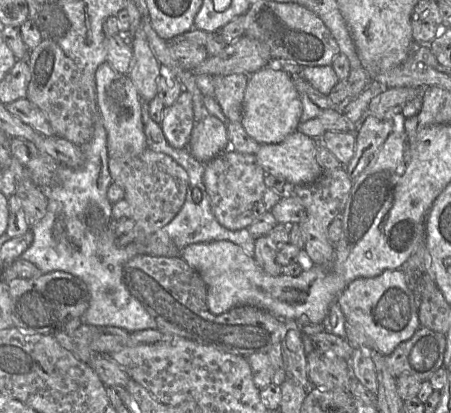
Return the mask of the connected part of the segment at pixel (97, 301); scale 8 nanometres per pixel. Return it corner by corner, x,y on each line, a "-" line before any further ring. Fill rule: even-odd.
96,103
96,112
95,112
95,123
94,123
94,131
92,138
80,146
84,155
84,162
78,168
71,168
65,165
60,165
56,171
55,176
52,179
52,183
49,187
42,190
44,195
48,199
48,206
46,215
35,225
30,227
31,232
33,233
33,242
29,246
29,248
24,251
20,259
27,260
34,265
36,265
42,274
52,272
52,271
64,271
68,272
81,280
83,280
89,288
90,291
90,303
89,307
86,312
82,316
82,323
87,323
93,326
114,326
122,328
129,333
139,331
139,330
146,330
146,329
157,329
157,324
155,320
150,316
150,314
145,310
143,305
128,291
126,285
123,282
123,267
125,263
133,258
136,255
147,254
150,255
150,247
147,246
145,243
132,241
126,246
118,246
115,241
115,223
117,220
113,218
112,215
112,203
107,198
107,191
109,186
112,183
112,177
109,172
108,168
108,147
107,147
107,132
103,126
102,120
98,113
97,103

